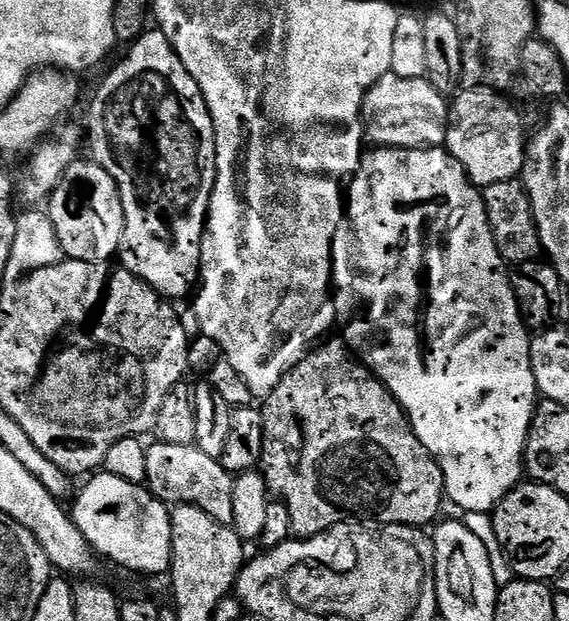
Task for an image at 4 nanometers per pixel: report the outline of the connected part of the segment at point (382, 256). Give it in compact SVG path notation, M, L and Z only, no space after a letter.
M426 147L425 150L403 150L401 148L378 148L370 150L369 152L362 154L361 163L357 166L357 171L353 175L353 178L348 180L347 183L347 214L341 224L341 228L337 231L337 236L333 242L333 278L331 280L331 287L335 294L332 296L333 306L335 308L335 315L338 320L341 319L346 323L345 327L345 339L350 343L351 346L357 350L357 355L362 359L364 366L368 368L370 372L375 376L376 382L380 383L382 387L385 387L391 394L393 394L393 400L400 405L401 410L404 411L406 419L409 421L410 427L413 428L415 437L419 437L419 441L428 451L433 454L437 464L441 466L441 471L445 474L445 494L448 502L454 503L457 507L462 507L465 511L485 511L485 513L492 512L493 508L500 503L501 498L504 497L509 491L512 491L518 483L522 482L523 479L523 460L525 458L525 442L529 436L530 430L533 425L533 416L535 414L535 408L539 403L539 394L535 377L532 375L531 357L529 356L529 347L531 340L531 332L528 327L525 326L525 322L521 320L521 314L519 313L519 305L517 304L517 298L515 293L511 289L509 284L509 271L507 270L507 264L502 259L499 249L495 245L493 240L493 234L491 233L491 225L487 221L487 209L485 208L485 201L482 192L478 188L474 187L469 182L469 174L464 171L459 165L459 161L455 161L452 155L449 154L448 150L440 147Z

